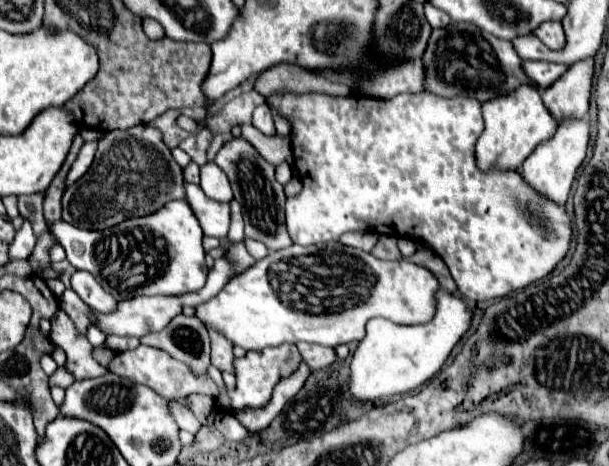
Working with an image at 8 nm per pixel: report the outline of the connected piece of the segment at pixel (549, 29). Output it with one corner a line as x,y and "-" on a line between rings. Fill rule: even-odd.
543,22
533,30
533,34
551,50
559,50
565,46
565,34
561,22

